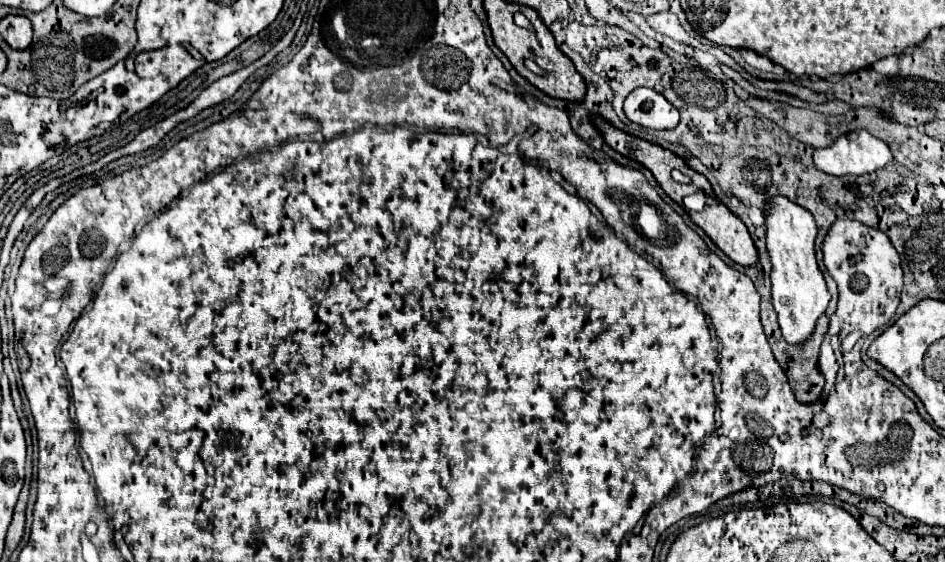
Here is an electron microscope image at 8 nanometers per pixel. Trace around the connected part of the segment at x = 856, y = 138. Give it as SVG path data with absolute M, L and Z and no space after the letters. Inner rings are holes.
M859 129L851 133L851 139L847 135L837 137L837 141L829 147L821 147L821 149L813 149L813 161L815 167L829 173L829 175L865 175L865 173L873 173L881 167L885 167L889 161L893 159L889 147L875 139L873 135L869 135L865 129Z

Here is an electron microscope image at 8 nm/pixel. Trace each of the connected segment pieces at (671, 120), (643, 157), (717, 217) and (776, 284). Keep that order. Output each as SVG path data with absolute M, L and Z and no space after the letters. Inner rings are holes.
M649 87L631 91L623 109L629 121L649 129L673 129L679 123L679 111L661 93Z
M597 119L595 125L597 125L599 131L603 133L603 139L607 141L607 145L611 145L611 147L613 147L615 151L619 151L621 155L631 157L631 159L639 161L641 165L645 165L645 167L655 175L655 179L657 179L657 183L663 187L663 191L665 191L675 203L681 203L681 199L683 199L685 195L691 195L691 193L695 193L697 189L705 189L707 193L713 193L709 181L707 181L703 175L699 175L699 173L687 169L685 159L681 159L679 155L675 155L675 153L671 153L671 151L667 151L667 149L663 149L663 147L659 147L659 145L655 145L655 143L643 141L643 139L639 139L639 137L633 137L633 135L625 133L625 131L619 131L619 129L615 129L615 127L609 127L609 125L607 125L605 121L601 121L601 119ZM673 169L687 169L687 175L691 177L691 183L675 183L673 177L671 177L671 171L673 171Z
M717 203L701 213L695 213L691 221L699 225L733 263L751 267L759 261L759 251L745 223L735 213L731 213L723 203Z
M775 195L767 201L765 209L767 221L767 251L771 255L773 271L771 271L771 285L773 285L773 307L779 315L781 333L787 343L799 343L811 337L815 323L821 313L825 313L827 303L831 299L825 279L817 267L815 257L815 237L817 225L813 215L797 205L795 201Z

